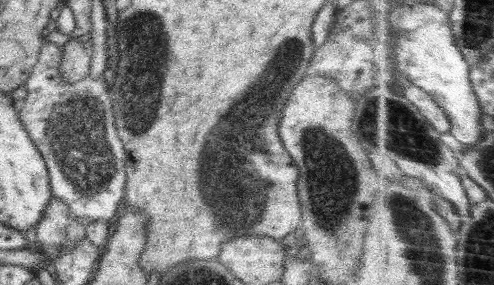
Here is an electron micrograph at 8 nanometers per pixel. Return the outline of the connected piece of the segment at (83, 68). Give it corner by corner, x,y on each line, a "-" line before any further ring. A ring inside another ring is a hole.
68,37
61,50
62,59
58,70
66,82
77,82
89,74
91,51
88,45
79,43
75,37

